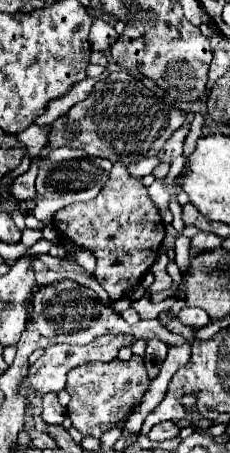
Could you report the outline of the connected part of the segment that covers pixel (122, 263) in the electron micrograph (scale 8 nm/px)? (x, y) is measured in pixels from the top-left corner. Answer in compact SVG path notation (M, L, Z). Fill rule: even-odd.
M114 164L108 182L100 194L88 204L70 204L58 210L52 218L52 226L62 238L74 242L96 258L96 280L108 292L110 302L126 296L128 290L140 284L150 266L158 258L158 250L166 236L164 222L158 208L152 204L148 190L140 178L132 178L124 164Z

